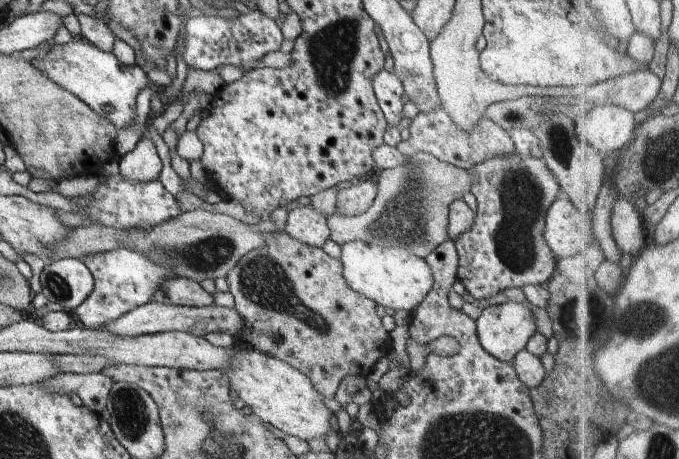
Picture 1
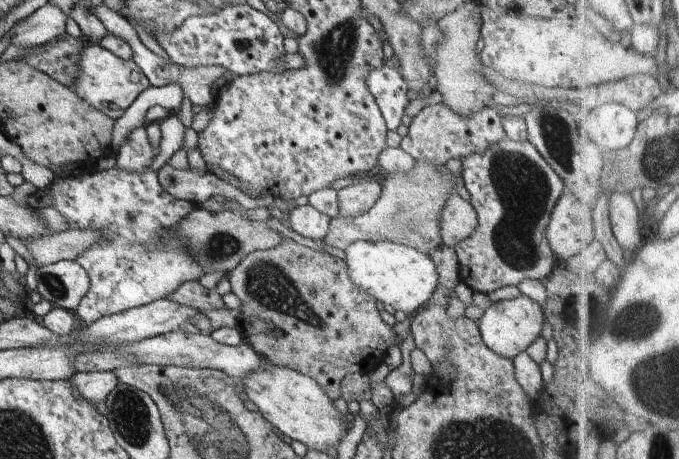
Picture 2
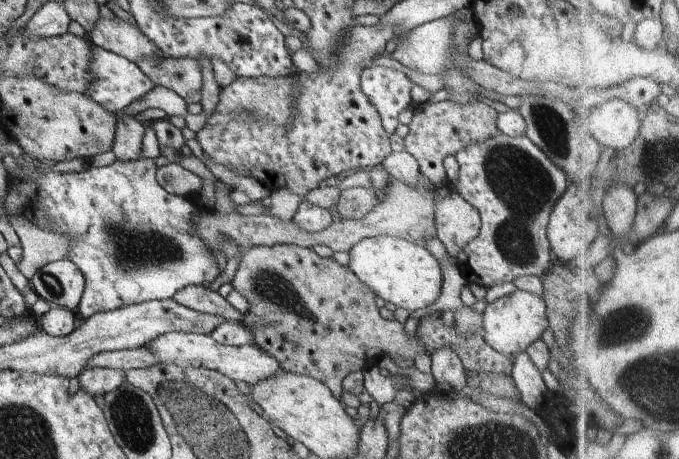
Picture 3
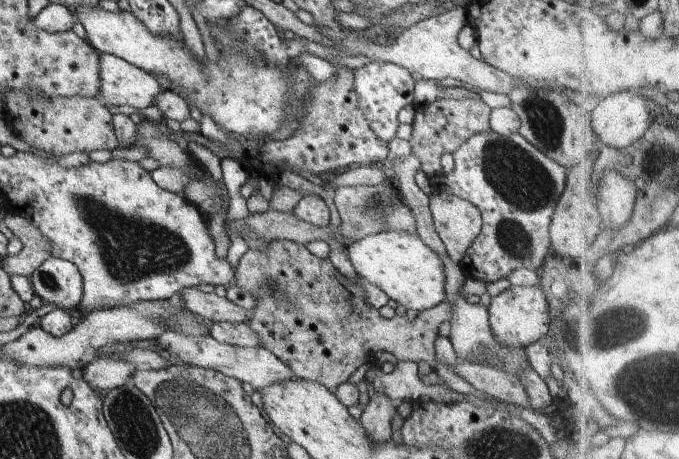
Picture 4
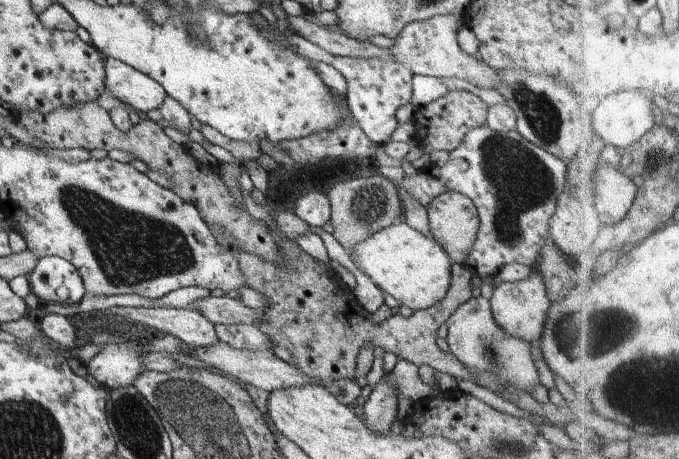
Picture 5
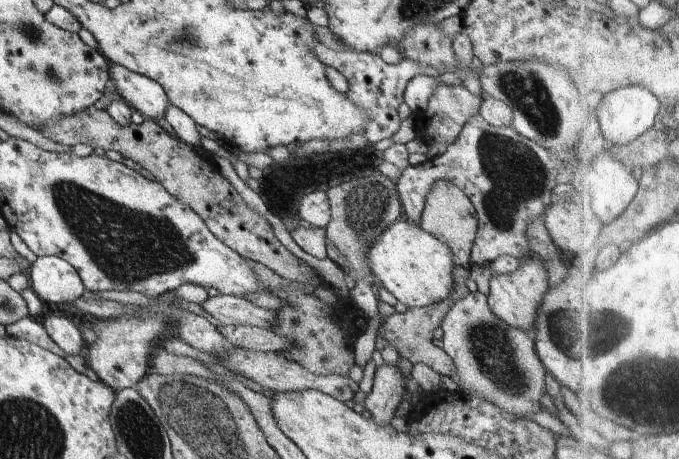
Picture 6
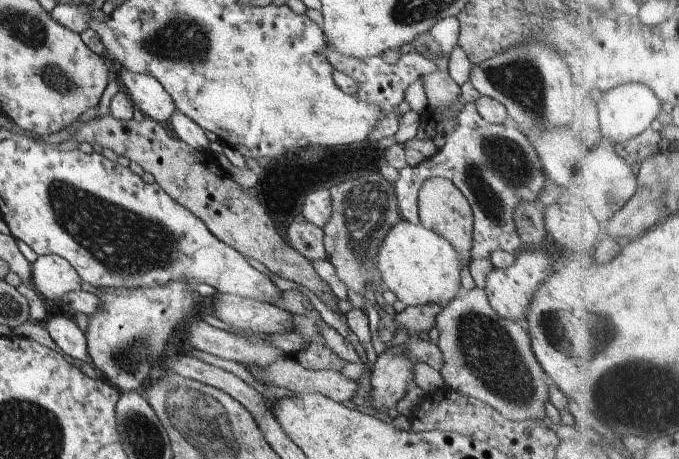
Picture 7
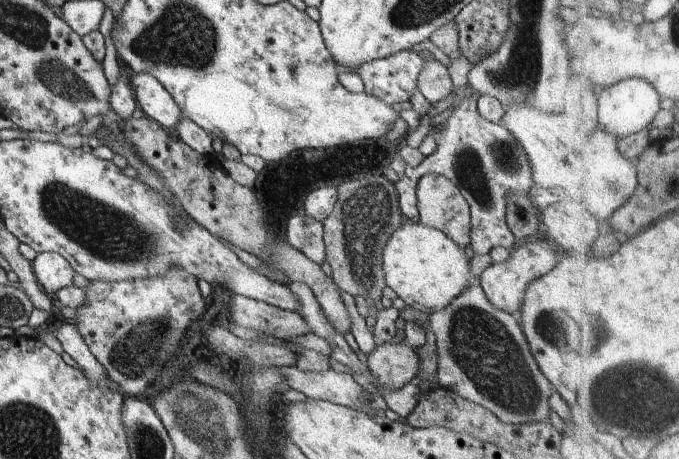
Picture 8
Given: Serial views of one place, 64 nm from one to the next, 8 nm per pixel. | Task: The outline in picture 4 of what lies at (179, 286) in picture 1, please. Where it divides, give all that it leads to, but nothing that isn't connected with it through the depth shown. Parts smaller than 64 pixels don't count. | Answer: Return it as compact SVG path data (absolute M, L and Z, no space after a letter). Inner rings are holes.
M196 287L183 288L183 304L186 309L196 315L204 317L207 321L213 323L246 323L251 318L251 312L235 305L227 297L219 297L216 293L204 293Z

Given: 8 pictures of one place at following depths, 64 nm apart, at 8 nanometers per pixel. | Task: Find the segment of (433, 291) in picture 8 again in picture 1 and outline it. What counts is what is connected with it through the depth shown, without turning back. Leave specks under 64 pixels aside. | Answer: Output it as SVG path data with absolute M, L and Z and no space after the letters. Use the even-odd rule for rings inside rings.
M358 239L341 246L340 262L342 276L352 290L392 310L412 313L433 287L433 274L428 263L407 250L368 244Z

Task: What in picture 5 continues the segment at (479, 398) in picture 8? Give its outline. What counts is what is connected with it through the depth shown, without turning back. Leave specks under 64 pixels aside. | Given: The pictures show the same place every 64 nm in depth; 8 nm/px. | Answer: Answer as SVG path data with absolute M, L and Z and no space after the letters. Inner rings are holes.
M480 296L464 301L448 319L447 342L452 355L474 374L475 384L501 396L501 390L508 385L517 386L522 390L531 390L538 384L539 376L531 355L529 342L508 336L495 323L491 313L490 301Z

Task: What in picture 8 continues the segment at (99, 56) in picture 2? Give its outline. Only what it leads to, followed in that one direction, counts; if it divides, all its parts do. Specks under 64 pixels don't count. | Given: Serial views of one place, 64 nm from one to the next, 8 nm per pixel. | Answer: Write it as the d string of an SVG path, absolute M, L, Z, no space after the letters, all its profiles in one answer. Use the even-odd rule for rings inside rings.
M136 73L129 78L137 106L164 128L174 128L182 118L170 93L150 73Z

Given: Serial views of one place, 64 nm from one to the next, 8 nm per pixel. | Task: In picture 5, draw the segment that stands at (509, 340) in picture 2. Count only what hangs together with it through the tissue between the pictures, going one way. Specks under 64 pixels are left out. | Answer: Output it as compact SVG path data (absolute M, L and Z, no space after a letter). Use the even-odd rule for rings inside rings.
M534 267L531 274L522 281L503 282L494 287L492 297L490 298L491 313L495 323L508 336L522 339L533 344L540 342L543 337L544 326L547 323L551 294L543 280L543 274L538 267Z

